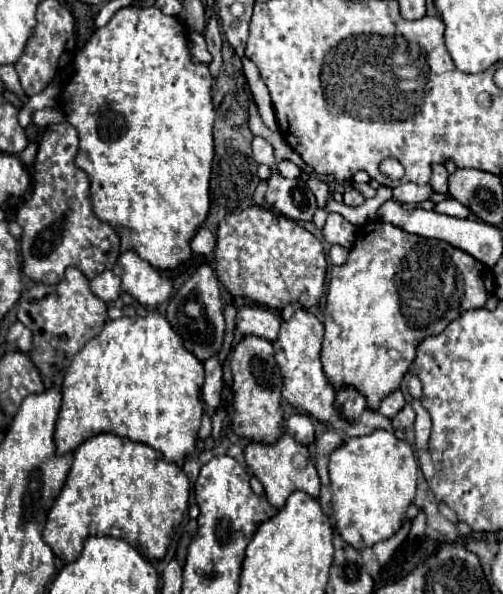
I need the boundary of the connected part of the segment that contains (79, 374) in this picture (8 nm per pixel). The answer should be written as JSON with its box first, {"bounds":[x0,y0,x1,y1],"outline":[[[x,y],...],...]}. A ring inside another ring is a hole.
{"bounds":[56,310,204,462],"outline":[[[152,310],[148,316],[122,316],[108,320],[102,332],[92,338],[70,362],[62,382],[62,408],[56,420],[56,448],[58,454],[72,452],[80,442],[100,432],[114,432],[134,442],[148,444],[162,452],[168,462],[180,462],[196,448],[198,428],[204,414],[202,400],[204,366],[202,362],[182,348],[182,336],[170,328],[164,314]]]}

